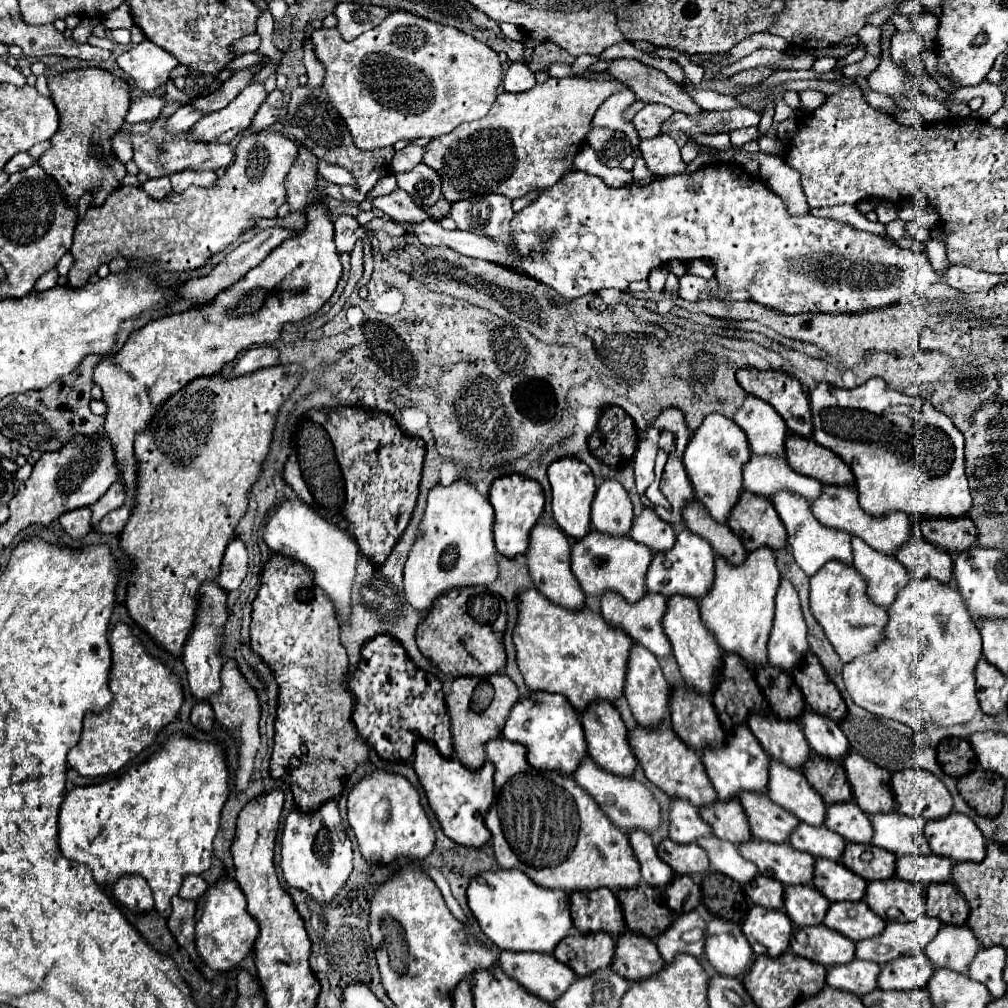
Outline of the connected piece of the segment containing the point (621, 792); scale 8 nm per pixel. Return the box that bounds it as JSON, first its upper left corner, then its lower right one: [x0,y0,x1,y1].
[574,758,660,834]

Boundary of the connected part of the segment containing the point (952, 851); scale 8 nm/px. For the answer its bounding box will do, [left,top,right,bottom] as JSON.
[924,812,986,862]

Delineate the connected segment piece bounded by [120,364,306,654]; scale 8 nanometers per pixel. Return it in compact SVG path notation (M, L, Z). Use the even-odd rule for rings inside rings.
M276 364L272 368L260 368L254 370L250 374L244 376L236 376L236 378L224 378L222 374L216 376L200 376L194 378L192 382L188 382L184 388L180 388L176 394L172 394L160 408L158 412L152 416L148 428L142 434L136 434L134 438L134 450L136 450L136 466L138 470L138 478L136 478L136 498L134 498L134 508L130 514L128 524L124 526L122 534L120 534L120 546L122 550L126 550L126 554L130 558L134 558L136 562L136 570L130 578L128 584L128 598L126 598L126 606L130 616L150 634L156 638L156 642L166 648L172 654L182 654L182 646L186 642L186 636L192 628L194 622L194 610L198 606L198 588L204 580L216 580L218 572L220 572L220 564L226 552L226 546L230 544L230 540L234 538L234 530L238 526L238 522L242 520L242 516L246 514L248 508L248 492L250 488L256 484L256 480L262 476L262 466L268 458L270 452L270 444L274 438L274 426L276 426L276 416L280 414L282 404L288 400L288 396L296 390L296 386L300 384L300 380L304 378L306 370L300 364Z

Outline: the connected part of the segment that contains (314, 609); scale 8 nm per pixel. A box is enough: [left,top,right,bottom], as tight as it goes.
[252,554,368,812]

